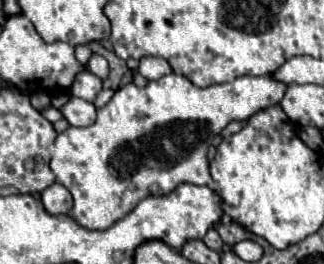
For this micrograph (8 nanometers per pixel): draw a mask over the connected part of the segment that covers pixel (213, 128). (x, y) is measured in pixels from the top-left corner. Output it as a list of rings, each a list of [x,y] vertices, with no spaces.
[[[169,74],[149,82],[145,88],[137,88],[135,84],[121,86],[109,104],[97,110],[97,120],[93,126],[71,126],[69,130],[61,132],[53,144],[51,170],[55,172],[57,182],[73,194],[71,218],[89,230],[105,230],[119,218],[127,216],[145,196],[169,194],[183,182],[211,186],[213,180],[209,174],[207,148],[213,136],[217,136],[233,120],[247,120],[255,112],[279,104],[285,90],[287,84],[275,80],[273,76],[241,76],[227,84],[197,88],[187,76]]]

